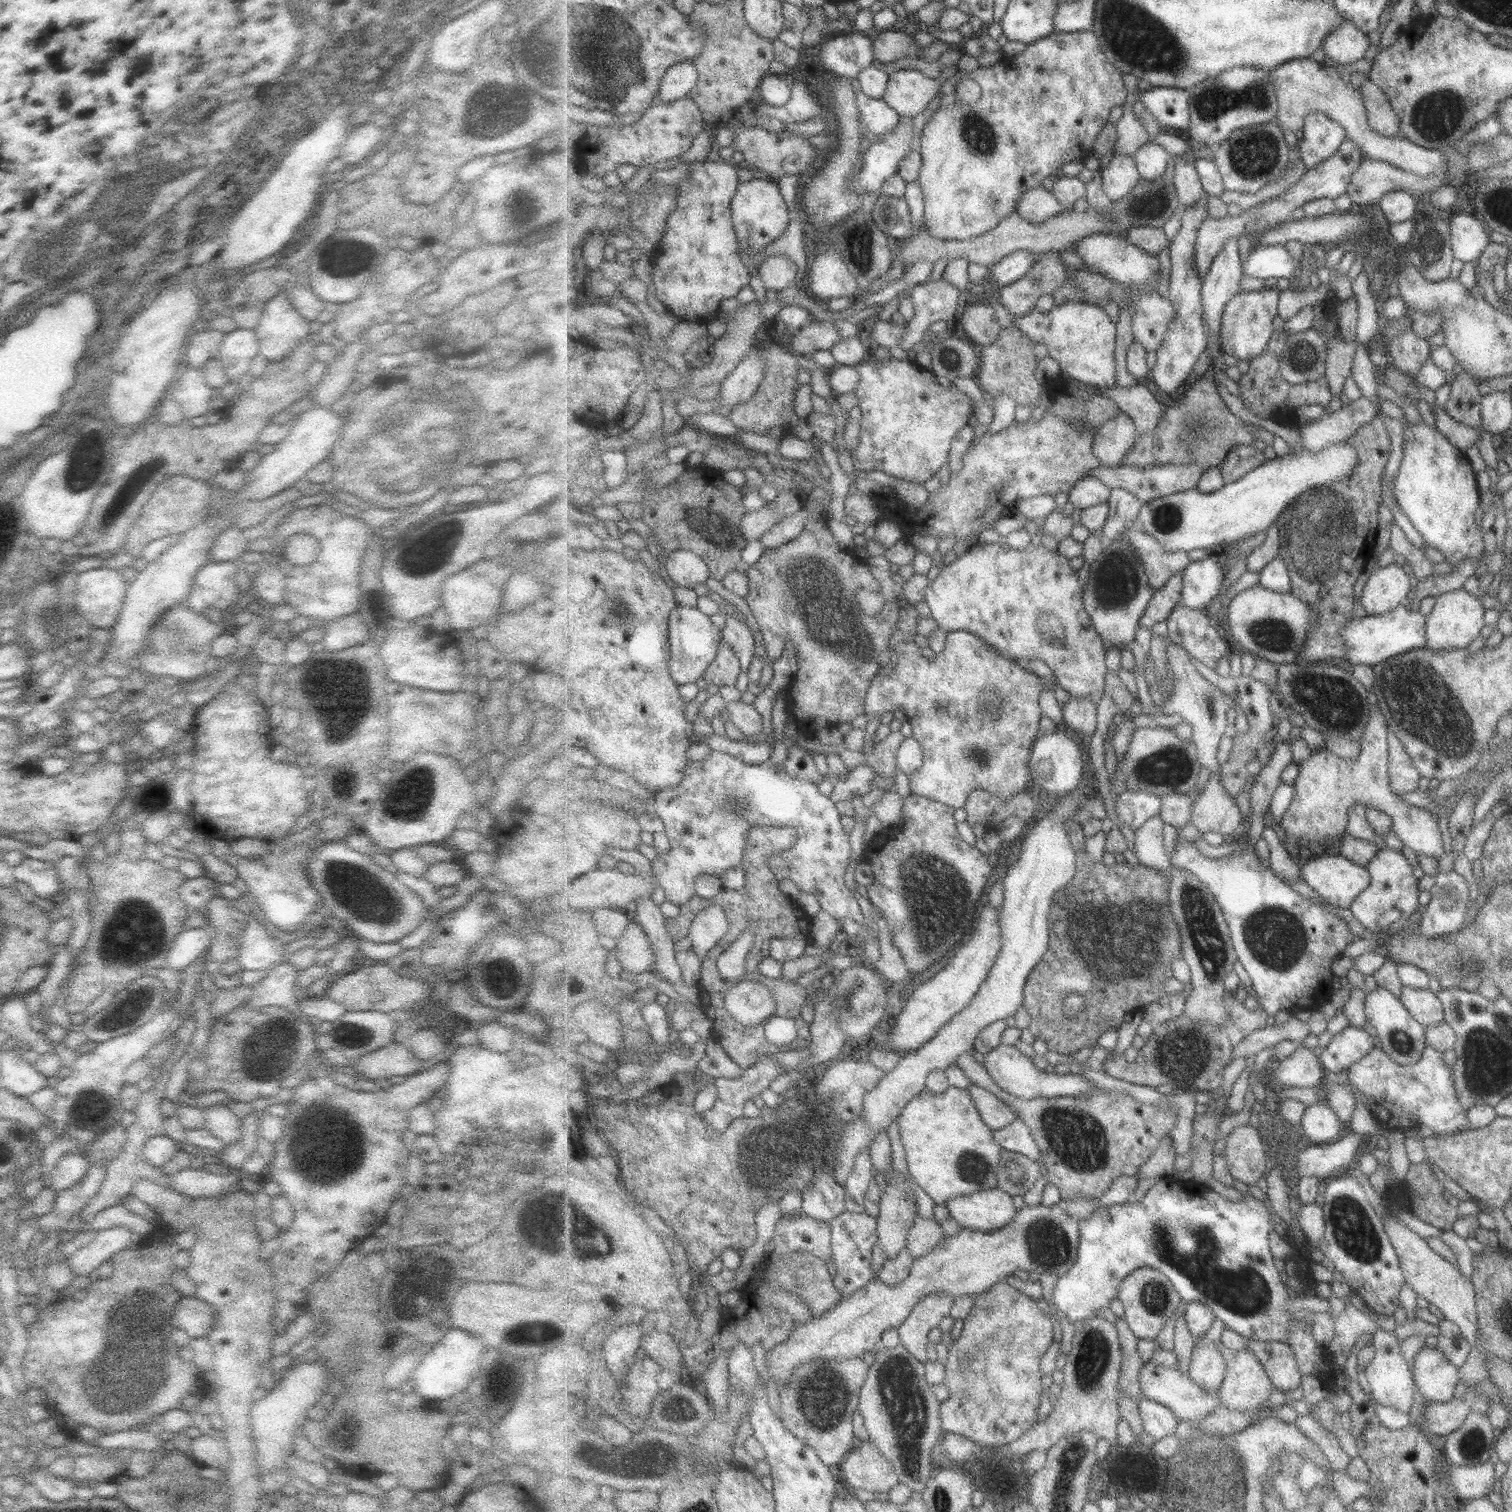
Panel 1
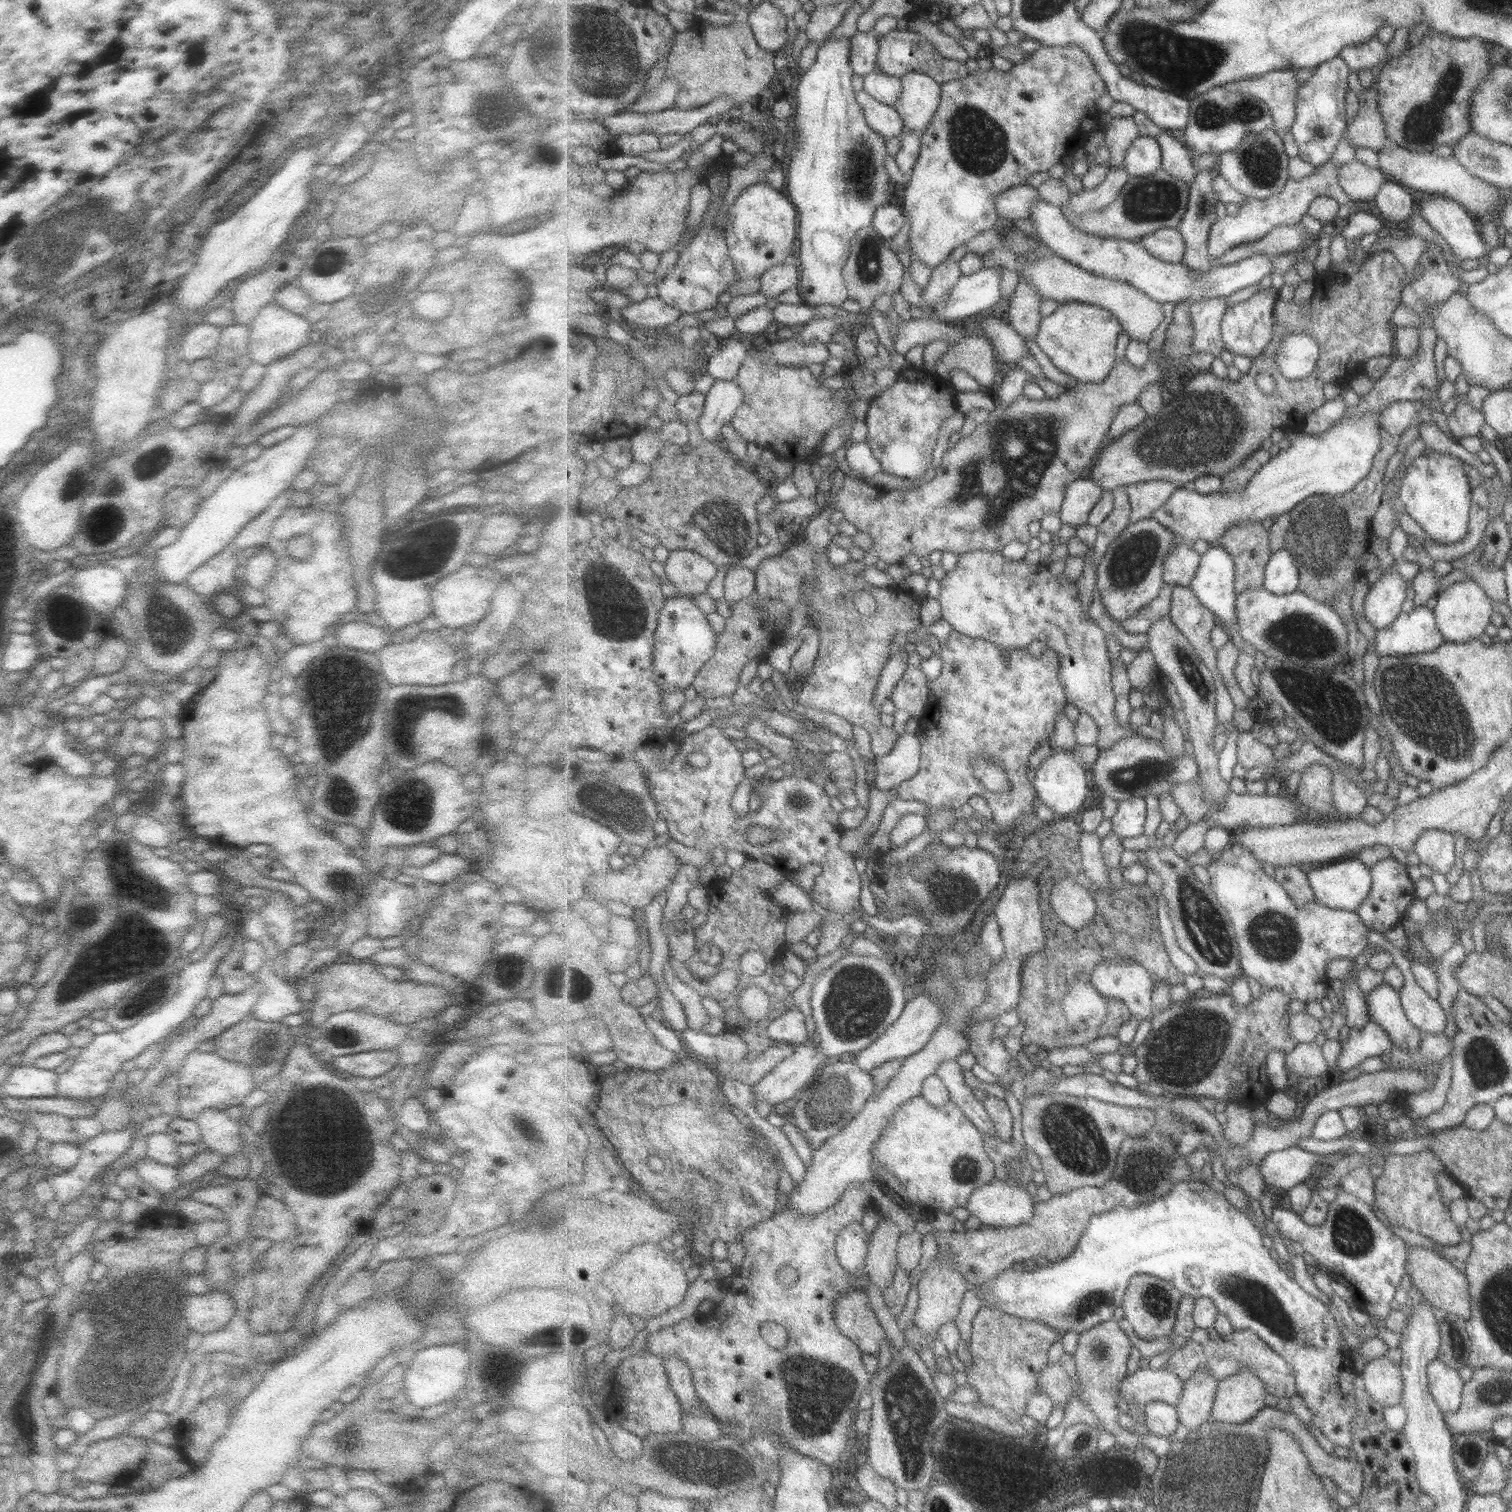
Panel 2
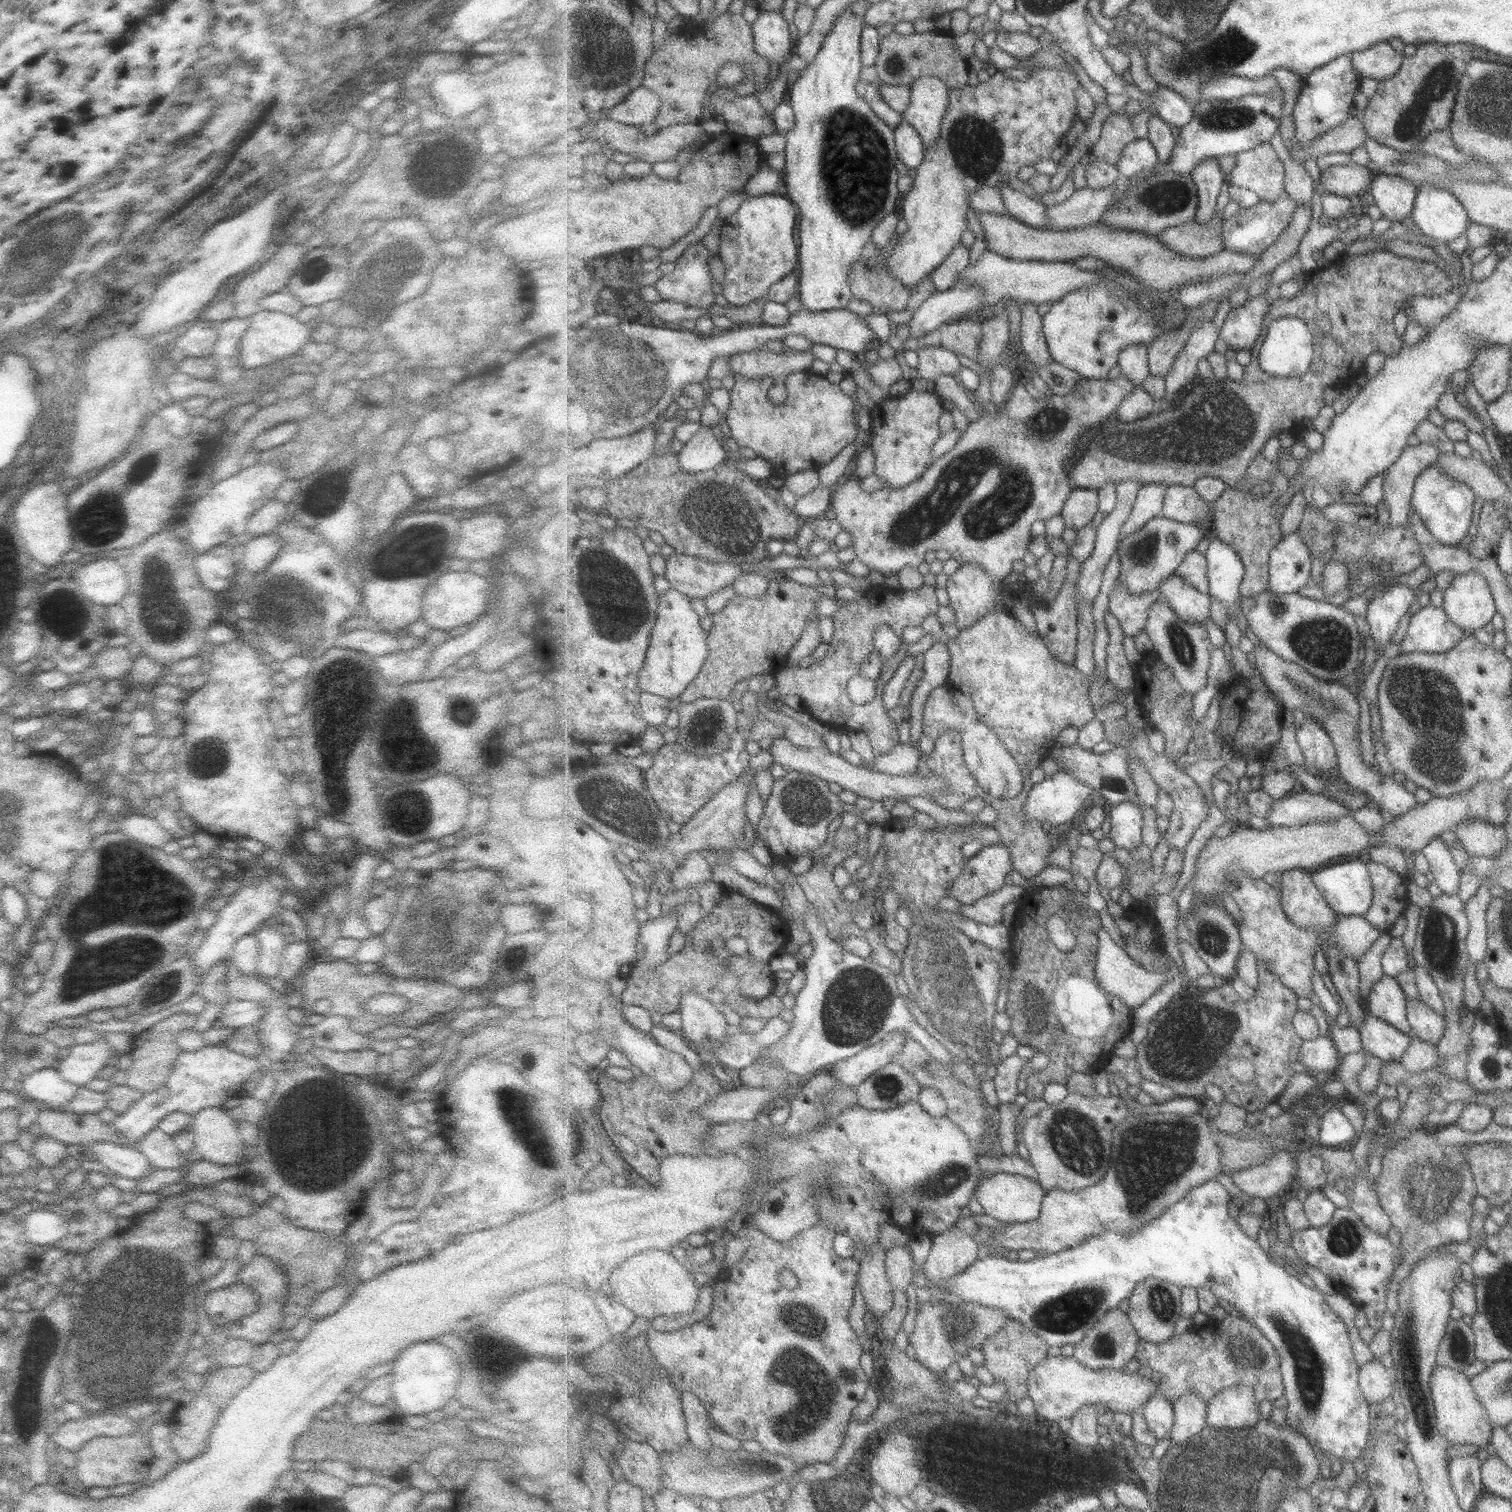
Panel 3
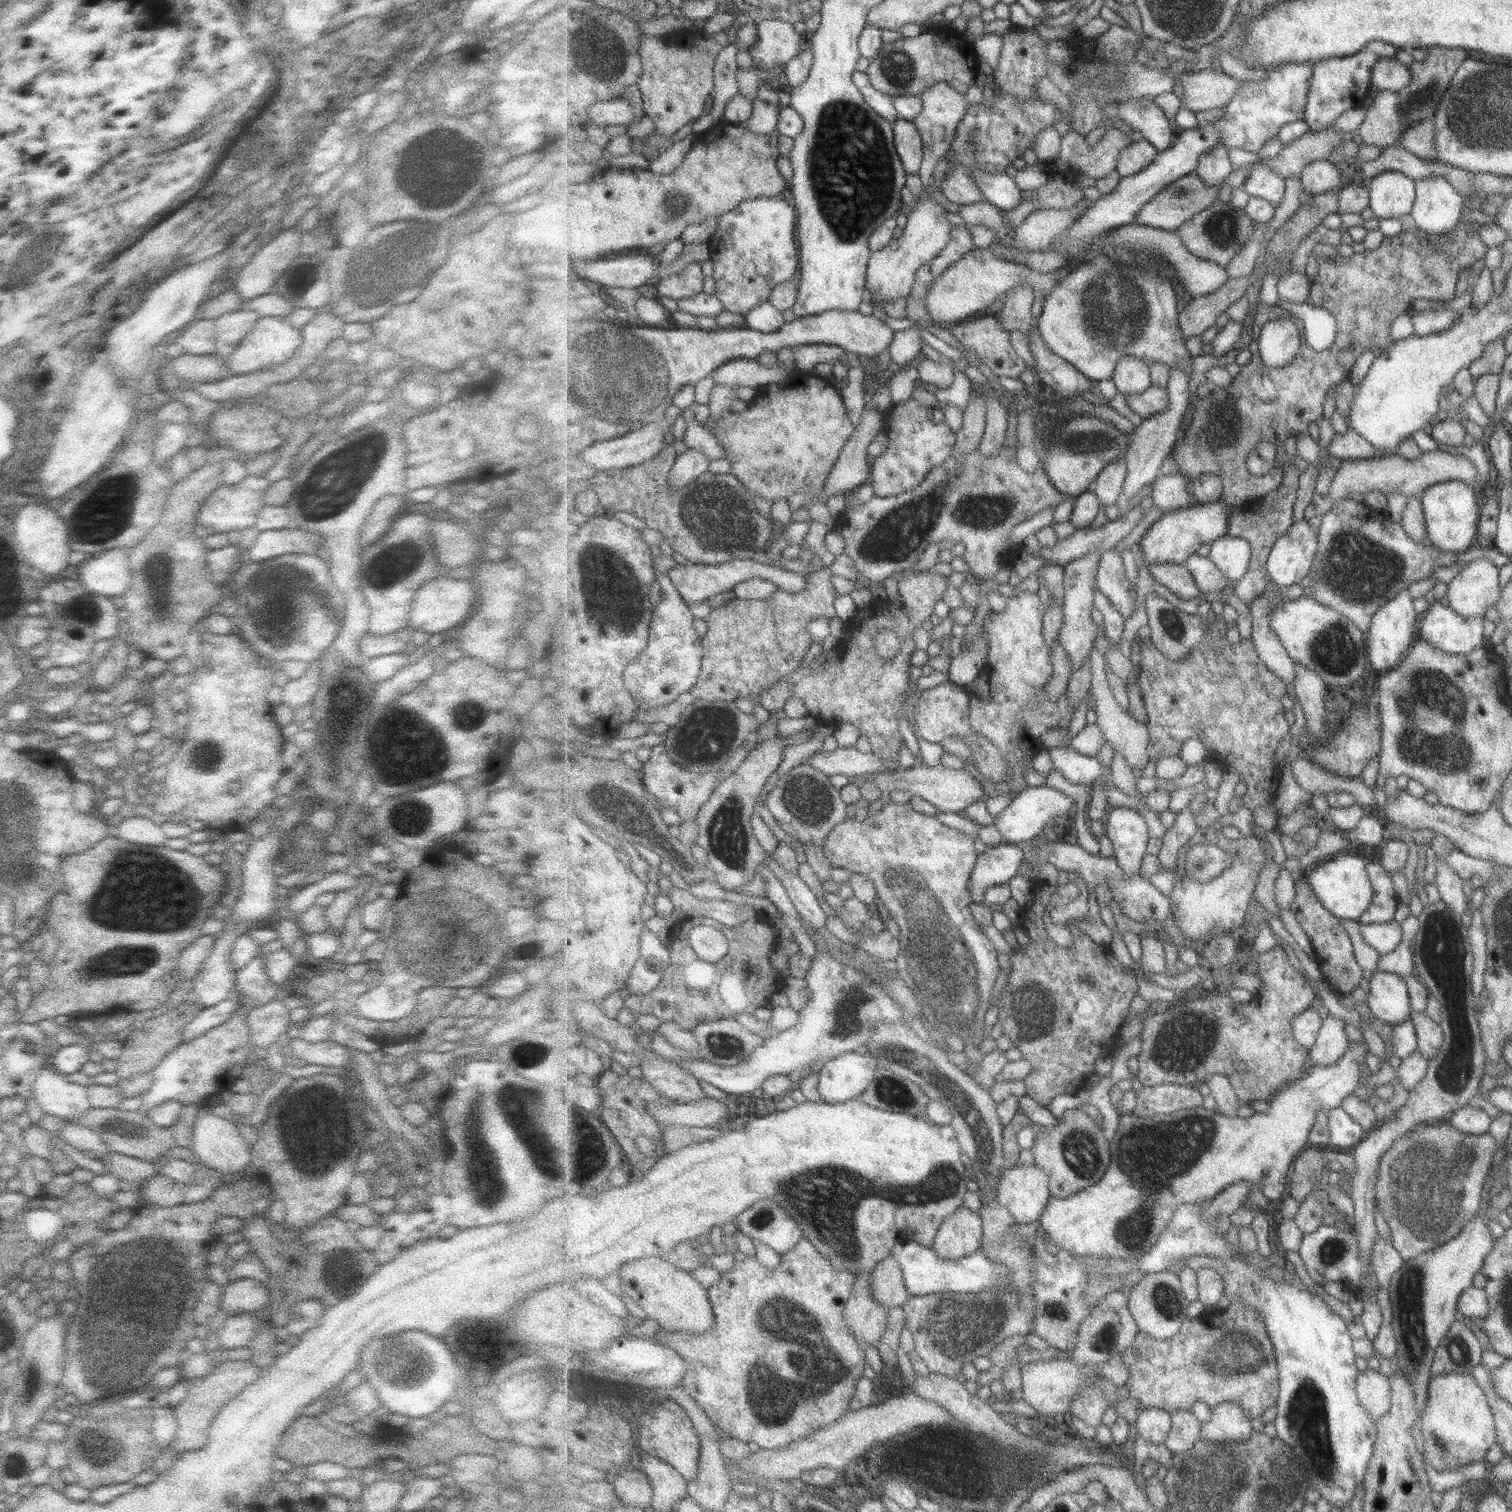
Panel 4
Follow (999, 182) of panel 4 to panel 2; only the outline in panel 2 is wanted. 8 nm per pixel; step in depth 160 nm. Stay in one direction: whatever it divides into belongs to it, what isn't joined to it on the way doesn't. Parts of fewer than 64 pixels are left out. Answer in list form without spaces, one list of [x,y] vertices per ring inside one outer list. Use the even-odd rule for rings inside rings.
[[[1044,200],[1037,201],[1030,210],[1030,218],[1036,228],[1038,239],[1050,252],[1061,256],[1089,272],[1110,279],[1117,279],[1142,289],[1160,303],[1181,304],[1182,302],[1197,302],[1210,296],[1228,298],[1236,290],[1243,290],[1251,284],[1261,282],[1271,274],[1274,259],[1267,255],[1257,254],[1240,262],[1213,267],[1208,273],[1198,275],[1190,268],[1179,263],[1161,261],[1151,255],[1140,241],[1123,240],[1122,238],[1106,238],[1081,232],[1066,216],[1061,207],[1053,206]]]

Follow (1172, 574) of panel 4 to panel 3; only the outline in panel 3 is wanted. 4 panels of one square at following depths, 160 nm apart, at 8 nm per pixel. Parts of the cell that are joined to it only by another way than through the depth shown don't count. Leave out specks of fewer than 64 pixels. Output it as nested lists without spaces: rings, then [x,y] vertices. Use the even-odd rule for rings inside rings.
[[[1177,574],[1163,580],[1159,590],[1161,590],[1166,603],[1175,610],[1181,620],[1185,620],[1189,624],[1206,626],[1211,606],[1209,593],[1199,592],[1199,589],[1194,588]]]

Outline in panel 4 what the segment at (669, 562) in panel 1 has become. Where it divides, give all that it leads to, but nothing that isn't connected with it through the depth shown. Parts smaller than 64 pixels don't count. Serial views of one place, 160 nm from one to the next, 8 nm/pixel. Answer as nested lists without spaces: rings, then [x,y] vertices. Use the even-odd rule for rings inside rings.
[[[733,559],[713,566],[688,562],[685,565],[676,565],[668,572],[668,575],[674,581],[674,586],[679,590],[679,593],[682,594],[683,601],[687,602],[689,606],[705,603],[714,595],[733,590],[737,585],[751,579],[770,580],[780,590],[792,594],[803,592],[807,589],[808,582],[807,574],[796,573],[787,569],[782,570],[775,565],[768,565],[767,562],[756,562],[753,559]]]

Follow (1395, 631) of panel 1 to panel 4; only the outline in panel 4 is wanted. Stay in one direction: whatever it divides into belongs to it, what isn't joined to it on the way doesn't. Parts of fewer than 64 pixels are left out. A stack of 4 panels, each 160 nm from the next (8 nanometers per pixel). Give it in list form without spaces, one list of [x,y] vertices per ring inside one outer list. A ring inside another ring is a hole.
[[[1439,601],[1429,606],[1419,624],[1419,640],[1425,640],[1435,648],[1450,654],[1469,655],[1483,640],[1481,616],[1469,618],[1459,616],[1454,609],[1443,606]]]

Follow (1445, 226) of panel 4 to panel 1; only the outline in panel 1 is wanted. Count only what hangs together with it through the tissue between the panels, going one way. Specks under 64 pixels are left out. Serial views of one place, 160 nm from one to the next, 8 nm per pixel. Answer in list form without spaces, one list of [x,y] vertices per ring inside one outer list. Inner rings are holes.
[[[1452,211],[1447,217],[1450,223],[1454,258],[1468,266],[1488,247],[1484,224],[1474,214]]]

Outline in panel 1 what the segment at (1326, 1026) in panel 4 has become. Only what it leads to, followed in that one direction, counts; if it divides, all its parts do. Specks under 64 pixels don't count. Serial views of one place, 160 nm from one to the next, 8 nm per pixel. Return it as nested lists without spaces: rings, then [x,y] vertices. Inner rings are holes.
[[[1302,1046],[1268,1069],[1269,1081],[1276,1088],[1320,1088],[1325,1069],[1311,1047]]]

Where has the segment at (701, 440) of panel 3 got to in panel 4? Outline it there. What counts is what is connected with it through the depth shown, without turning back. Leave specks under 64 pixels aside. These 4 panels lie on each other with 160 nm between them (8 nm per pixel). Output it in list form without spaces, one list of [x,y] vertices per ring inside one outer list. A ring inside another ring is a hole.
[[[687,447],[673,462],[668,478],[671,491],[681,491],[695,482],[704,472],[709,471],[711,461],[706,454]]]

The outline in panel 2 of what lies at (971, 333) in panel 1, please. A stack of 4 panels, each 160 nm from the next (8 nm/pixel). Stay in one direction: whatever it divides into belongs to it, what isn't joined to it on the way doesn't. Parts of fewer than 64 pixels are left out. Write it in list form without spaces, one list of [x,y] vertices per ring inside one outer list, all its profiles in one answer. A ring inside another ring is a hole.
[[[995,312],[983,319],[980,327],[980,334],[990,338],[1000,360],[1016,364],[1031,354],[1024,338],[1009,322],[1003,321],[998,313]]]

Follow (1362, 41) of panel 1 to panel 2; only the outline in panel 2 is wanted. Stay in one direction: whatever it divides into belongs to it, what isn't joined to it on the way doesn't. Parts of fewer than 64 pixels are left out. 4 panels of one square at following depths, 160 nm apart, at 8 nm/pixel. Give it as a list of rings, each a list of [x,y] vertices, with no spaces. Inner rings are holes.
[[[1375,37],[1361,46],[1347,46],[1340,55],[1350,65],[1350,70],[1357,73],[1361,70],[1370,71],[1389,63],[1393,58],[1389,55],[1387,44]]]

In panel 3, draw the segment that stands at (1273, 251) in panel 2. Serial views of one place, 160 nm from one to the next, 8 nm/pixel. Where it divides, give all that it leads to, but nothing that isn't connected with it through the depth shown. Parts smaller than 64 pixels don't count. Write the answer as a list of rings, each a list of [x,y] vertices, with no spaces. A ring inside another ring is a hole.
[[[980,213],[980,224],[988,242],[988,251],[1021,261],[1069,261],[1082,257],[1093,257],[1105,261],[1113,269],[1121,269],[1137,276],[1146,286],[1155,288],[1161,295],[1176,292],[1182,286],[1189,286],[1200,280],[1210,280],[1222,274],[1246,274],[1261,260],[1249,255],[1227,250],[1208,258],[1179,256],[1157,240],[1157,236],[1147,233],[1116,229],[1099,221],[1086,227],[1069,231],[1035,228],[1007,214]]]

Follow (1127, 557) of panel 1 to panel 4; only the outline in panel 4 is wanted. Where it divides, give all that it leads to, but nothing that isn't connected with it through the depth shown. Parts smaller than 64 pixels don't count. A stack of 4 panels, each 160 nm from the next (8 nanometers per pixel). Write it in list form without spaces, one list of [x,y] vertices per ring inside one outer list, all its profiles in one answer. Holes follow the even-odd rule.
[[[1223,500],[1179,509],[1172,513],[1163,513],[1155,523],[1150,525],[1139,541],[1147,568],[1149,569],[1153,563],[1185,564],[1190,556],[1195,555],[1197,548],[1215,542],[1228,534],[1231,515],[1232,505]]]

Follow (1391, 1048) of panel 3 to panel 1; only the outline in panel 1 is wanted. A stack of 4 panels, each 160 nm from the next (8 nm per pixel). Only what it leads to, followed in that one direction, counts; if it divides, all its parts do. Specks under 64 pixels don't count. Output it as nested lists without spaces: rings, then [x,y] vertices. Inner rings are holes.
[[[1348,1026],[1334,1035],[1319,1055],[1326,1073],[1347,1071],[1375,1048],[1375,1040],[1361,1028]]]

